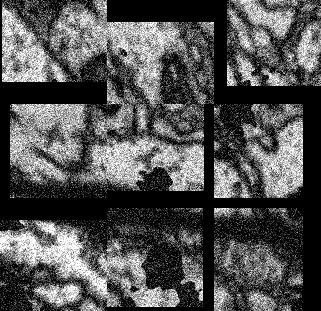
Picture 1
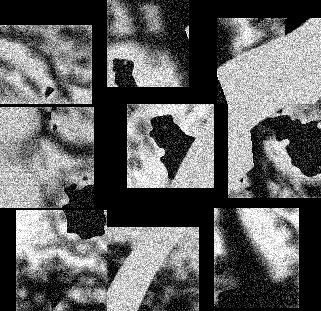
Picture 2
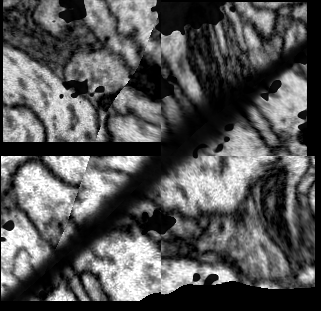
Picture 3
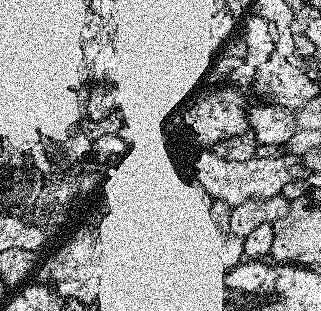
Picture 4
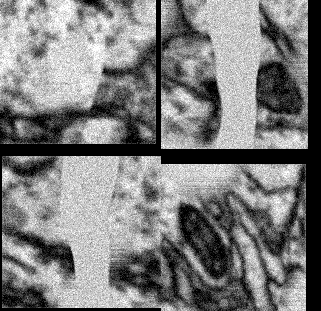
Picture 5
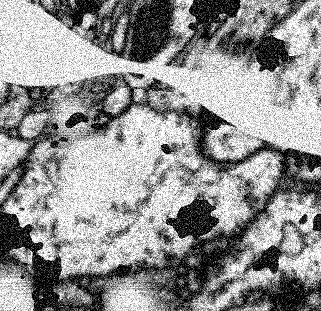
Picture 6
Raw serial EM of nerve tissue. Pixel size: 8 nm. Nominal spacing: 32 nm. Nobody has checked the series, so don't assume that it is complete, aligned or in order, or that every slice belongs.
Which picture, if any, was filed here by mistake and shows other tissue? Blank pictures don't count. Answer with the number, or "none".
4

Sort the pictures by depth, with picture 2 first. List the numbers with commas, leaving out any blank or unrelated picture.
2, 6, 3, 1, 5

